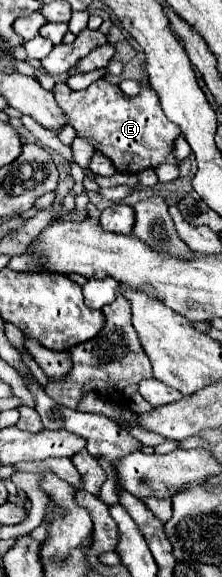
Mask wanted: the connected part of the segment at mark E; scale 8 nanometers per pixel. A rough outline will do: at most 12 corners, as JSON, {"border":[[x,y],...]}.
{"border":[[141,82],[52,92],[77,134],[119,172],[177,164],[181,130]]}

